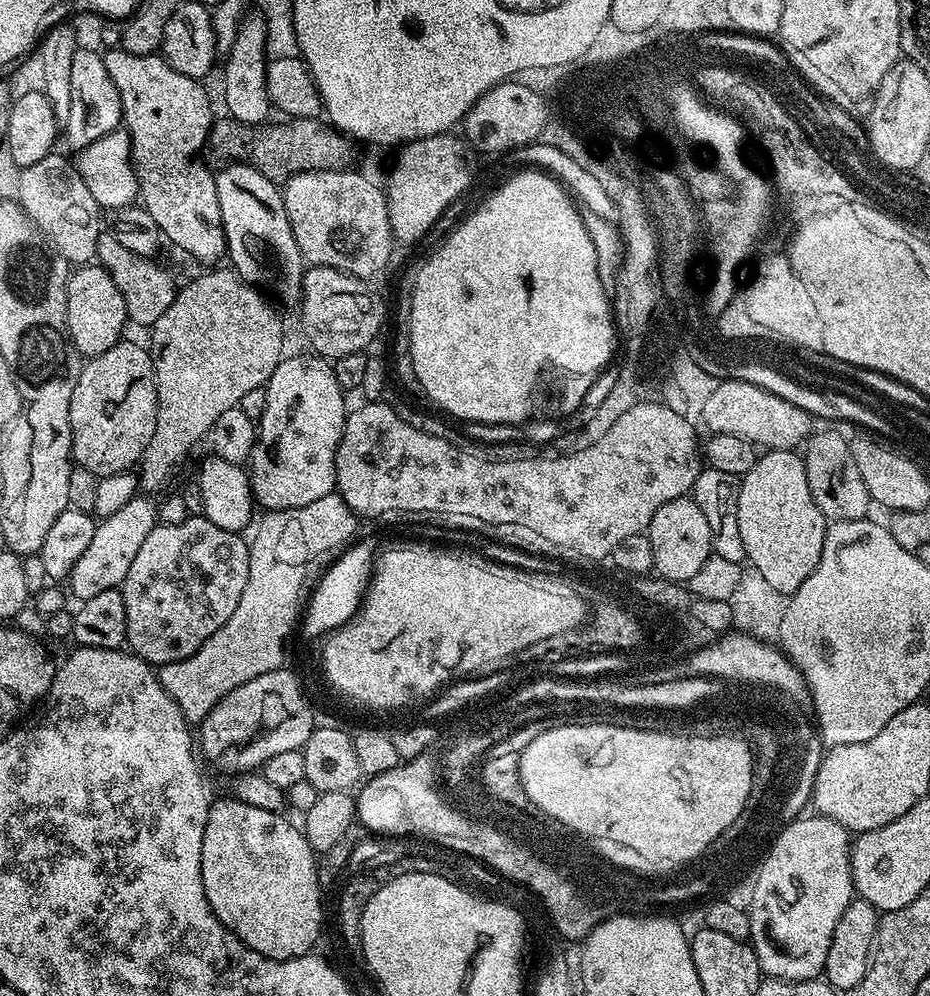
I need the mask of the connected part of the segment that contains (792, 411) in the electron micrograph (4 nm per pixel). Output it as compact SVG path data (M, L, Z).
M720 380L714 394L706 398L702 424L709 428L709 433L734 434L734 438L746 438L746 442L773 452L799 449L814 432L813 417L806 410L794 406L794 402L786 402L786 398L770 394L770 390L760 391L746 383L728 380Z

